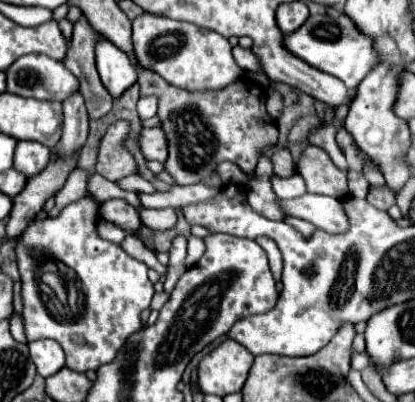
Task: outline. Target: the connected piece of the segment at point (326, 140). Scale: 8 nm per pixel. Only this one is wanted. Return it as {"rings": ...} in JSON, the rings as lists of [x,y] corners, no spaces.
{"rings":[[[341,105],[338,109],[334,109],[334,111],[334,120],[330,124],[322,124],[322,127],[320,127],[318,131],[314,131],[314,133],[310,135],[310,141],[312,141],[312,145],[318,145],[318,147],[322,147],[326,153],[330,153],[330,159],[334,161],[336,167],[348,171],[346,159],[344,159],[340,147],[336,145],[334,135],[336,135],[336,131],[338,131],[338,125],[344,123],[344,115],[348,113],[349,107],[348,105]]]}

